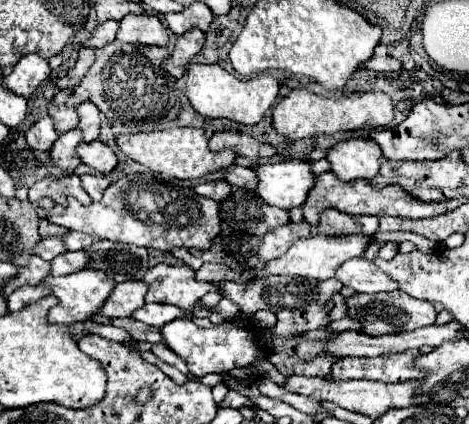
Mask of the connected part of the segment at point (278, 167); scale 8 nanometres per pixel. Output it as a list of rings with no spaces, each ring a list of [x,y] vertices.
[[[300,159],[282,163],[264,163],[256,167],[256,193],[270,205],[280,209],[300,207],[314,183],[310,165]]]

